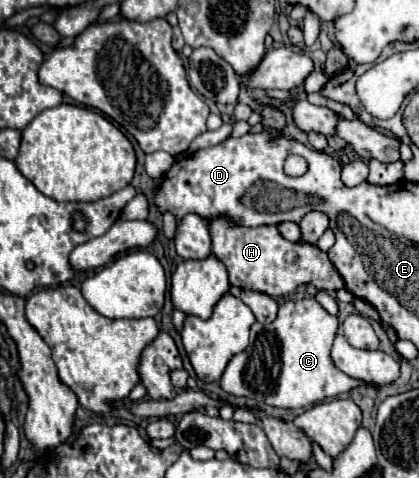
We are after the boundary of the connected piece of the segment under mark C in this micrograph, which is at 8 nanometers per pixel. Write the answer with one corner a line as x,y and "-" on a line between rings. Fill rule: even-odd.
313,297
287,301
281,305
273,323
255,323
251,327
249,347
229,361
219,385
231,395
249,397
259,403
285,409
307,407
347,393
357,385
365,385
363,381
347,377
331,361
329,351
337,327
337,317
329,315

